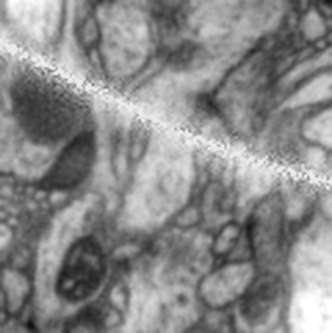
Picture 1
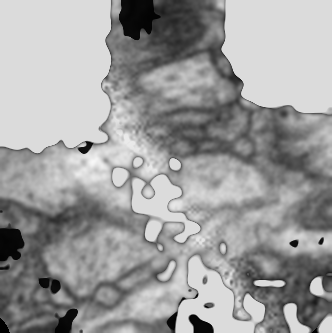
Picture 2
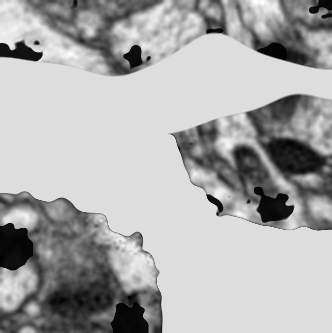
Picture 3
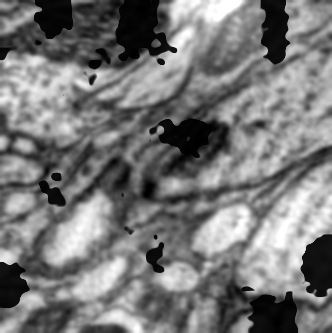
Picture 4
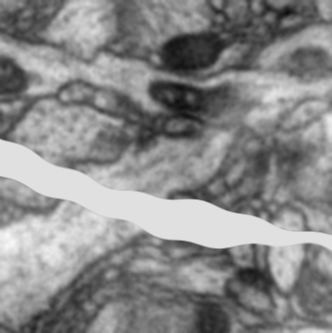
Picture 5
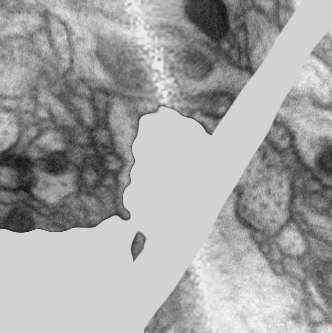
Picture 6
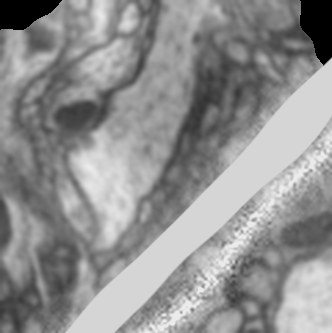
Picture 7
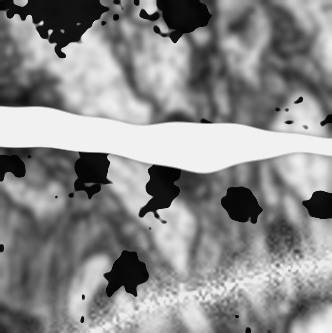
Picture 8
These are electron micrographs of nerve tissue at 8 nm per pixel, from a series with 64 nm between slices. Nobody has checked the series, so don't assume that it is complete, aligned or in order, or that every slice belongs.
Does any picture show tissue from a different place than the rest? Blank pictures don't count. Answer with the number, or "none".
4

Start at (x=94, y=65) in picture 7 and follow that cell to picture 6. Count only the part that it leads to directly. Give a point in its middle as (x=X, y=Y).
(x=263, y=197)

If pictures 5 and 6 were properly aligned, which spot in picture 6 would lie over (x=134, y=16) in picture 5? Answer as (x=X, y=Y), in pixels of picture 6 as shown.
(x=251, y=29)

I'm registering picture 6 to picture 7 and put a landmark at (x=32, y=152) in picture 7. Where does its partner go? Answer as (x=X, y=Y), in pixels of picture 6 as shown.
(x=190, y=89)

